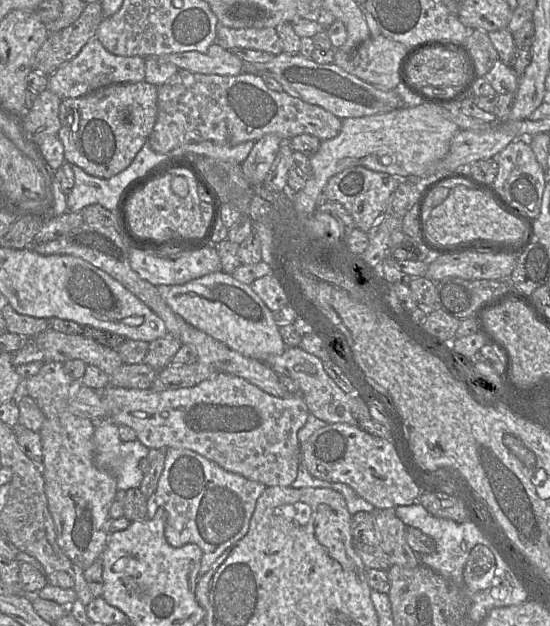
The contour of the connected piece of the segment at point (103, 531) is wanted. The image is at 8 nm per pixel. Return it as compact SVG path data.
M47 361L36 375L23 380L23 389L35 400L45 418L39 431L42 442L41 470L57 543L72 562L85 570L94 561L101 559L106 547L110 535L109 511L117 485L114 476L99 469L94 463L93 434L97 421L77 416L69 408L73 384L62 362Z

